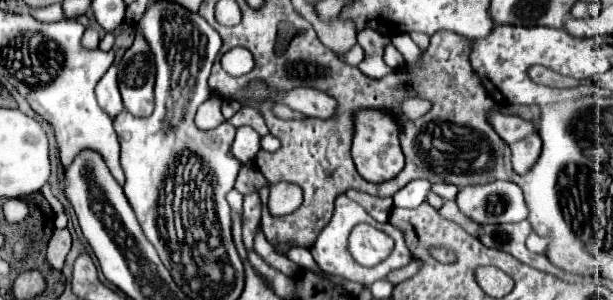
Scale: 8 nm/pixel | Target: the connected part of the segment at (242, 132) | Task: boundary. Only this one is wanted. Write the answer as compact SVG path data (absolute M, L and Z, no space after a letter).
M240 126L236 130L236 140L232 146L234 156L242 162L242 164L252 164L256 152L260 150L260 136L258 132L254 132L250 126Z

